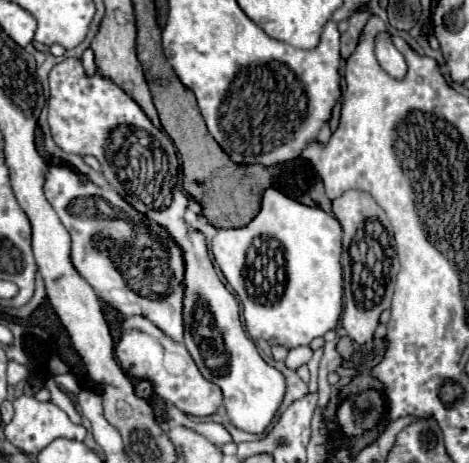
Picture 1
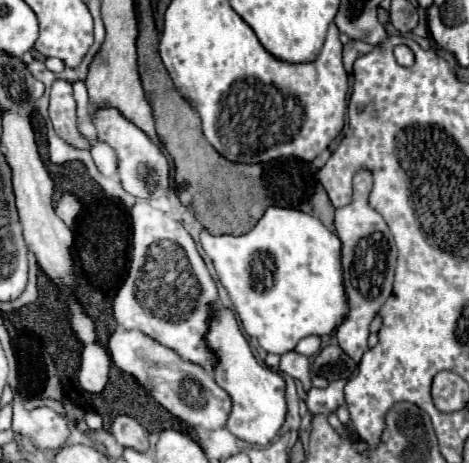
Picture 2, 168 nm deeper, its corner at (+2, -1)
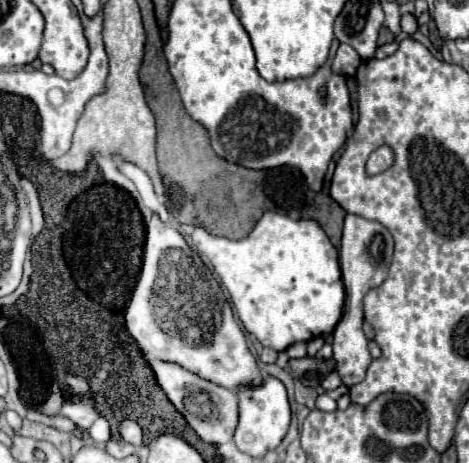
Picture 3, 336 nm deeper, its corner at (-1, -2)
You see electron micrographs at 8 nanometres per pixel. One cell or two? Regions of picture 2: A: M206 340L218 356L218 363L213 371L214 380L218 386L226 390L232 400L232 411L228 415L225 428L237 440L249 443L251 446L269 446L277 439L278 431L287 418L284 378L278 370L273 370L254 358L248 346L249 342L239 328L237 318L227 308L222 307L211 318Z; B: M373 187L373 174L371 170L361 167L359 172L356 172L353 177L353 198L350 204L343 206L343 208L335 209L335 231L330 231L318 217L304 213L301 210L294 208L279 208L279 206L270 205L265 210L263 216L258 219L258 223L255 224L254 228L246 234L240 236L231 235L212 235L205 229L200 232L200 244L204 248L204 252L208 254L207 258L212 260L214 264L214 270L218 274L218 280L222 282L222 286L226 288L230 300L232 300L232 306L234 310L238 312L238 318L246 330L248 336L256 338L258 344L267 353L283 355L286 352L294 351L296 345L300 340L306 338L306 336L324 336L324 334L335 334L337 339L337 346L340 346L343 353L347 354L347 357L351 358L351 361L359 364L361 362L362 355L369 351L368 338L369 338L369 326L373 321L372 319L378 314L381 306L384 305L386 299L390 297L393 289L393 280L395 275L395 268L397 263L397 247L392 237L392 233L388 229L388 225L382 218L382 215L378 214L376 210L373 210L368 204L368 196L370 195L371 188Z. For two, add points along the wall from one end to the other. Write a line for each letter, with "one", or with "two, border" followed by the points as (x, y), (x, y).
A: one
B: two, border (335, 231), (335, 235), (340, 243), (342, 282), (348, 309), (334, 329), (334, 333)

